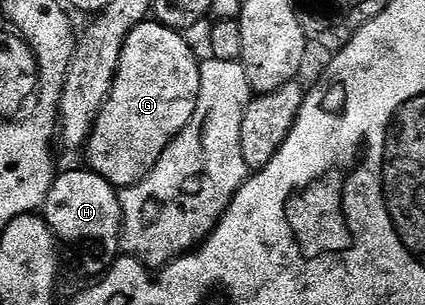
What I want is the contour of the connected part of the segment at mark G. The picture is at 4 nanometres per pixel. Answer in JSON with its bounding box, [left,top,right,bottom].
[85,20,201,188]

